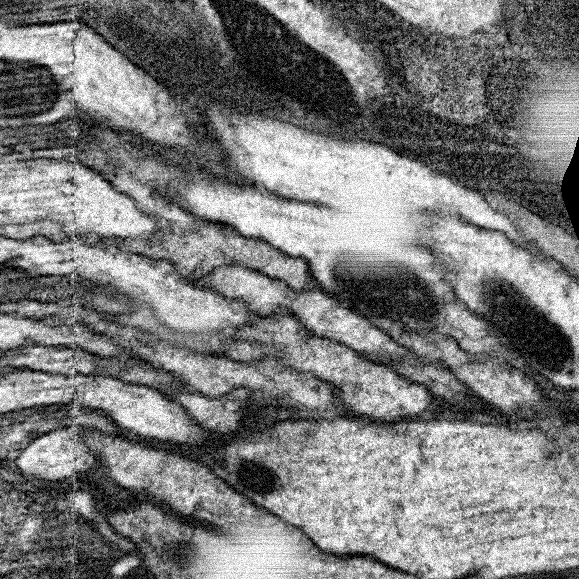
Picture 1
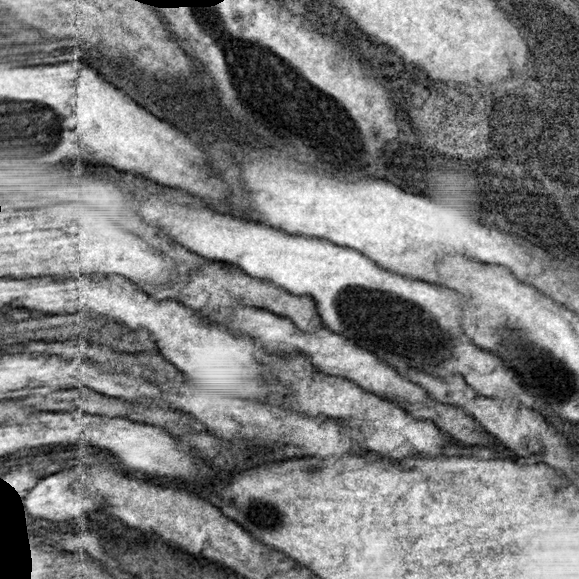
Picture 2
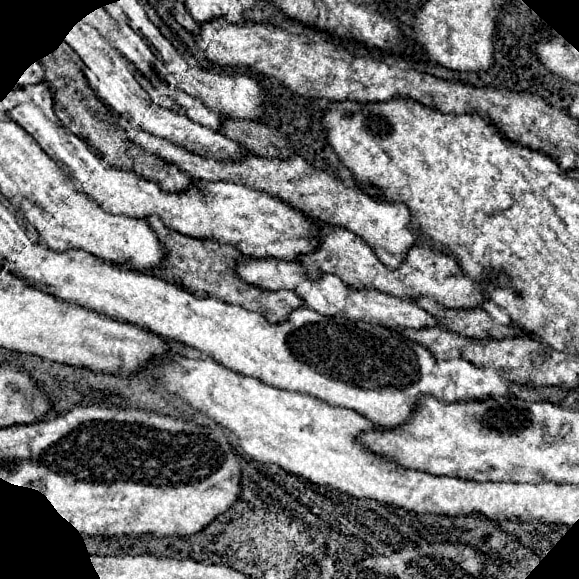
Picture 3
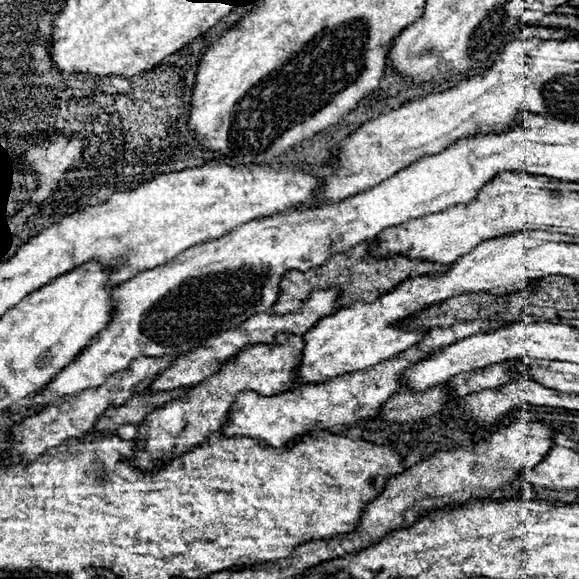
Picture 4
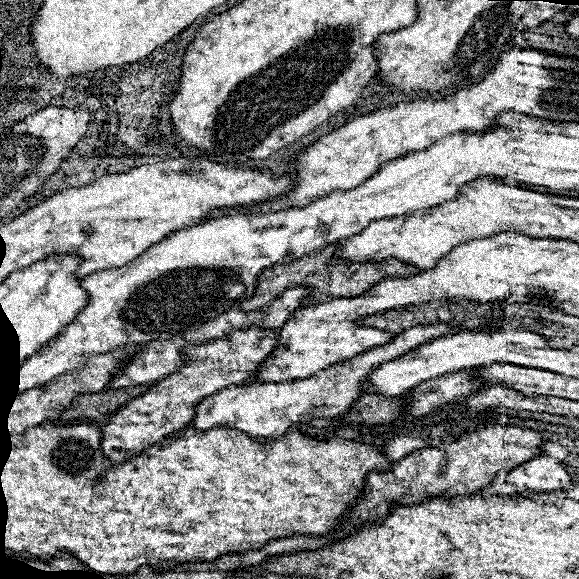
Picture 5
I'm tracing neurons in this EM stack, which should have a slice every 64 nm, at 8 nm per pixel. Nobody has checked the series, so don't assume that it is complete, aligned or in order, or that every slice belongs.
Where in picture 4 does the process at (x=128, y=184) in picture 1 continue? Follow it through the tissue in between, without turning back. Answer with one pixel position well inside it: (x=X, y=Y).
(x=360, y=278)

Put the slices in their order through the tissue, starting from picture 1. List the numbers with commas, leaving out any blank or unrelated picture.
1, 2, 3, 4, 5

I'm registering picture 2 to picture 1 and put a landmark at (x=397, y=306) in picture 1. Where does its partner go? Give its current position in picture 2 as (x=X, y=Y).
(x=403, y=342)

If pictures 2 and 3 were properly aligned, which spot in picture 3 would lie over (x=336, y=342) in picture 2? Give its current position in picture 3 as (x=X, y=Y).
(x=318, y=305)

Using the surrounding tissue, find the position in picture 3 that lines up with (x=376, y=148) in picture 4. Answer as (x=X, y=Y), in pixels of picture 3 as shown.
(x=126, y=355)

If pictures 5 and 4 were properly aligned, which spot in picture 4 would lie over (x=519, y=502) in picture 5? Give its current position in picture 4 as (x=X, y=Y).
(x=545, y=497)

